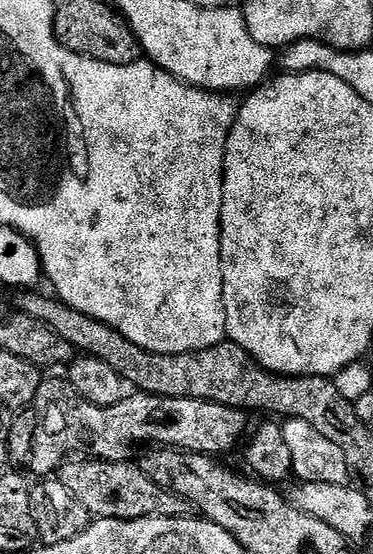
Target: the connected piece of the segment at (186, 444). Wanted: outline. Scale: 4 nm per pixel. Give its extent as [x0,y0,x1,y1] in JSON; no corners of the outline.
[28,378,246,474]

